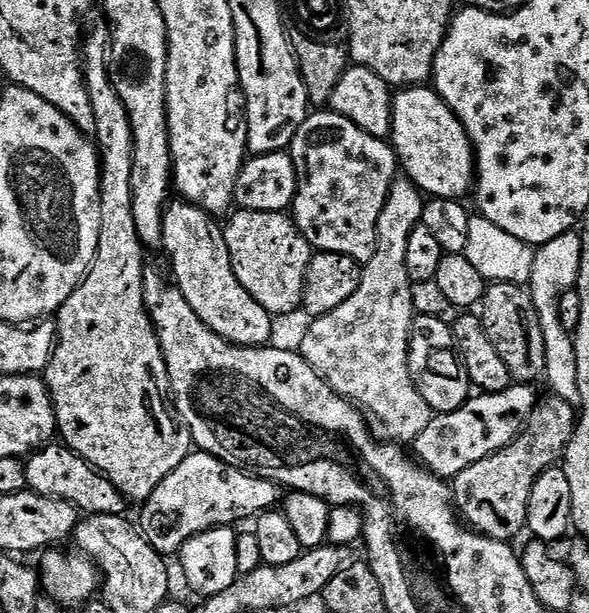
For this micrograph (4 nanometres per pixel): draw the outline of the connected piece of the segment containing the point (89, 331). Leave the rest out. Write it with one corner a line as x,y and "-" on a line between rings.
100,22
97,28
87,29
86,35
82,40
82,67
84,70
84,85
90,94
90,107
94,110
94,143
100,153
100,229
98,230
98,250
94,262
89,266
88,272
84,275
84,280
70,298
60,307
59,312
55,313
54,323
56,325
56,349
52,352
52,357
48,367
42,373
42,379
48,386
48,393
52,395
52,405
56,407
56,426
58,436
67,447
73,452
77,452
87,464
92,464
110,482
114,482
116,489
129,501
143,502
154,494
154,490
164,481
172,471
177,468
182,461
188,457
188,453
193,451
192,436
187,430
182,430
178,423
178,417
174,411
174,405
170,399
170,389
168,387
168,371
166,362
162,354
162,346
156,337
156,331
152,325
152,320
146,310
144,301
144,273
146,265
144,262
145,247
142,245
138,226
134,226
134,206
132,205
132,175
134,174
134,132
130,126
130,114
126,114
126,106
122,98
118,96
116,85
112,83
110,71
110,29
107,23

